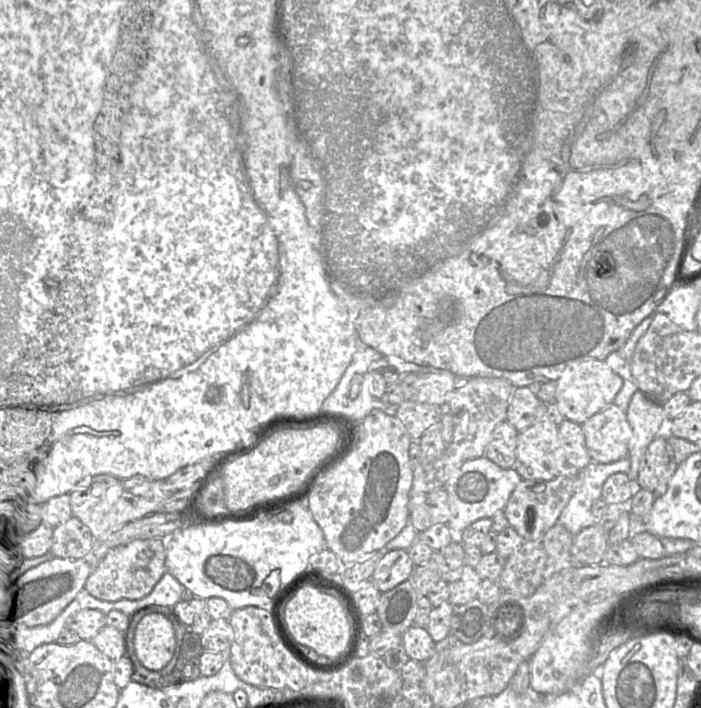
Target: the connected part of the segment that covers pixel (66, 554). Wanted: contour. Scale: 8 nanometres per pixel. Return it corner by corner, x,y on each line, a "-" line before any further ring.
77,517
55,527
51,551
55,557
79,559
96,543
90,529

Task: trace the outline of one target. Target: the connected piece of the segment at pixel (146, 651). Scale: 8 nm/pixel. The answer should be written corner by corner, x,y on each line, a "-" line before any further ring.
150,612
138,622
134,633
134,652
148,670
159,671
172,659
175,650
175,630
164,614

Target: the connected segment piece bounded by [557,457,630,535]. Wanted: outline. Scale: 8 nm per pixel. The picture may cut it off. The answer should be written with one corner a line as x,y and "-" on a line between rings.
628,457
609,464
594,461
580,472
579,486
563,509
557,523
576,535
584,528
593,526
597,519
592,514
592,505
602,498
602,488
607,478
615,473
627,473
630,469

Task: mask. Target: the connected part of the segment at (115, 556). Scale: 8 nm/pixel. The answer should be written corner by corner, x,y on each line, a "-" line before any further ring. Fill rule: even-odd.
166,538
133,540
108,552
88,577
84,587
92,596
101,600
142,599
166,572

